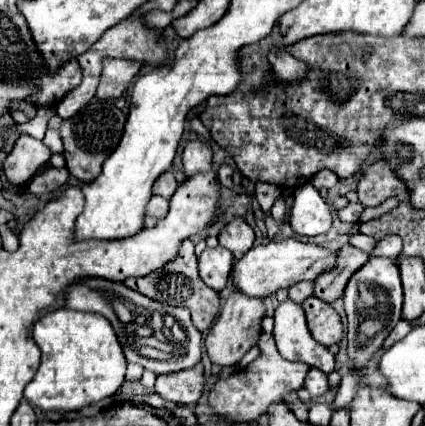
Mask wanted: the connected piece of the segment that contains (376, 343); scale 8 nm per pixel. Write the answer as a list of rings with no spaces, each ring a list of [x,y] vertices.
[[[372,257],[352,275],[342,299],[348,315],[348,355],[354,363],[352,369],[358,369],[382,347],[384,339],[402,317],[402,285],[396,263],[388,257]]]

